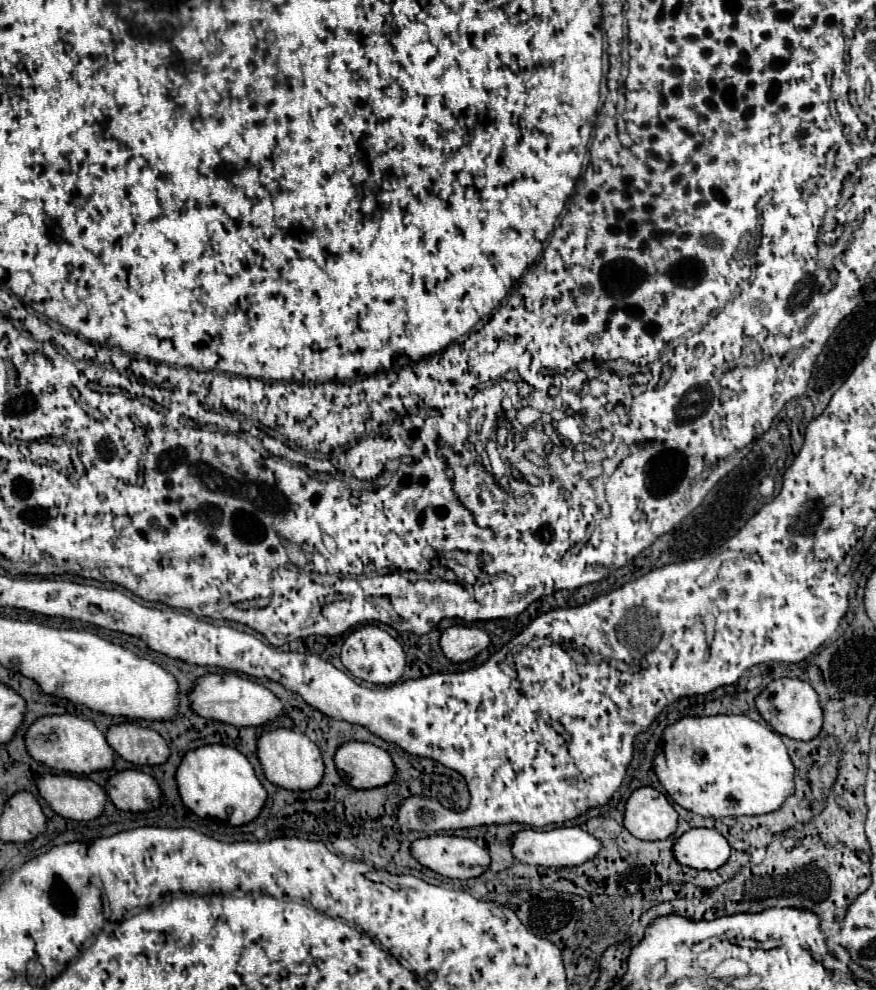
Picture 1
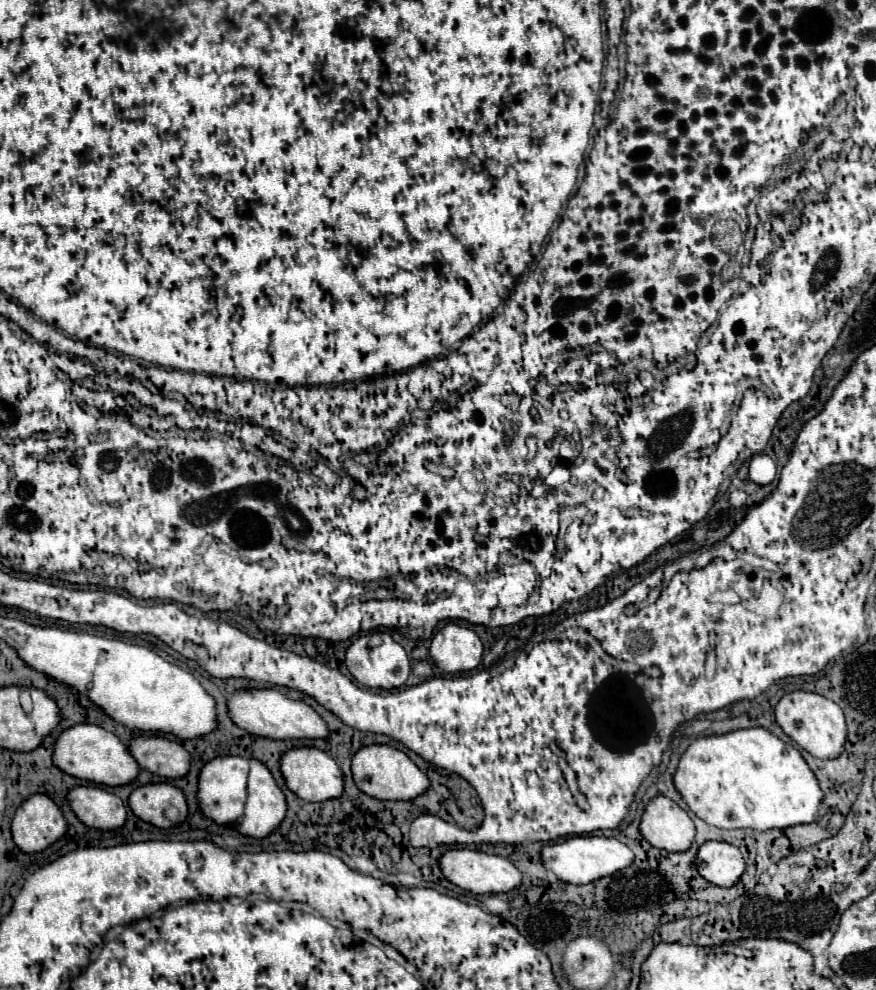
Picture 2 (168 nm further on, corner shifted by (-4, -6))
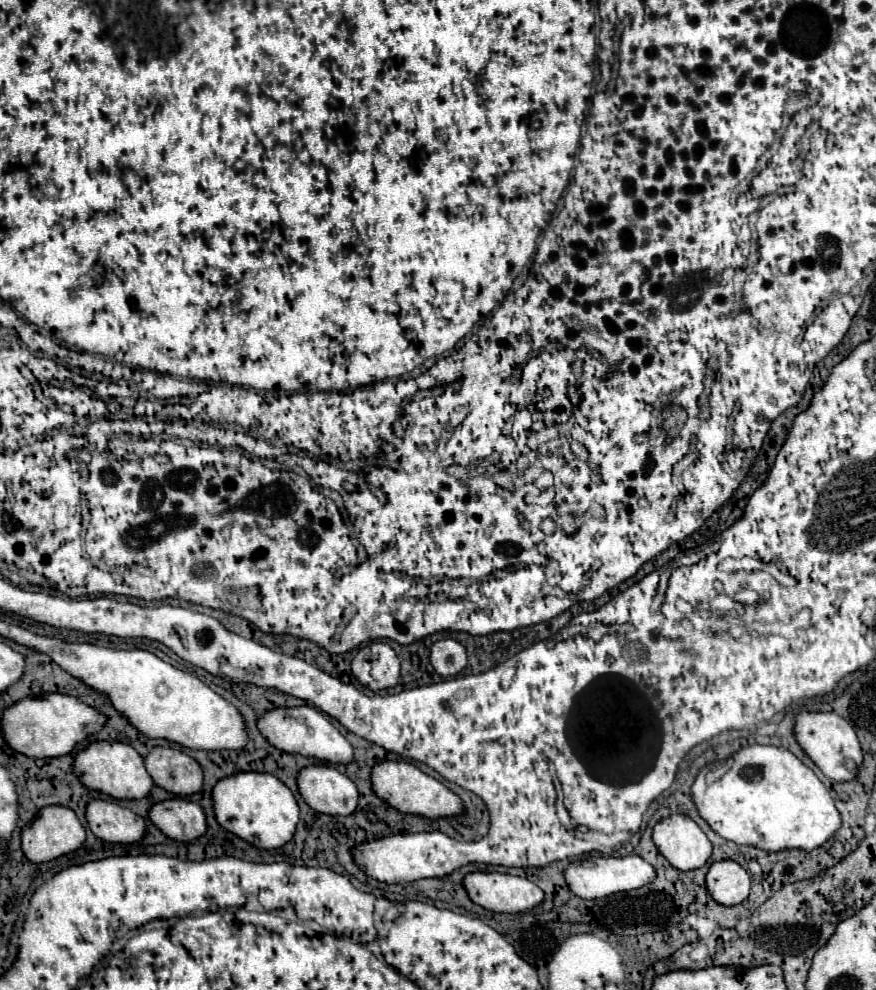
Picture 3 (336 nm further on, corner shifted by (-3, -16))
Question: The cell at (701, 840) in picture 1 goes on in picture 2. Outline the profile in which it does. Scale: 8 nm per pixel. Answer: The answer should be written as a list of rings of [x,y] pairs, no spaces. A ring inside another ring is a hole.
[[[708,840],[698,848],[696,866],[702,878],[722,888],[734,886],[744,872],[740,850],[728,842],[716,840]]]

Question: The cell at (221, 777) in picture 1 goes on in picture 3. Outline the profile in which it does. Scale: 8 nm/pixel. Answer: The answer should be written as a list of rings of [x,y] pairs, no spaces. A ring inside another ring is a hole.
[[[239,772],[235,776],[223,778],[213,788],[213,802],[217,822],[225,830],[265,850],[285,846],[293,838],[299,822],[299,804],[293,792],[273,774]]]

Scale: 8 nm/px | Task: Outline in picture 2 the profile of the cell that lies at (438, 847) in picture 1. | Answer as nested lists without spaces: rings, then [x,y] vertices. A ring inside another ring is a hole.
[[[452,848],[452,850],[444,852],[438,860],[438,866],[446,880],[450,880],[452,884],[460,886],[462,890],[468,890],[474,894],[508,892],[508,890],[516,888],[522,880],[522,874],[516,870],[516,866],[510,860],[506,860],[502,856],[478,852],[478,850],[468,850],[468,848]]]

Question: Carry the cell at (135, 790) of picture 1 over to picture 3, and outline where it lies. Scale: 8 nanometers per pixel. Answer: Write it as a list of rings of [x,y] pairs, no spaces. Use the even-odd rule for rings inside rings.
[[[173,798],[151,808],[153,824],[173,840],[191,842],[207,832],[205,812],[197,802]]]

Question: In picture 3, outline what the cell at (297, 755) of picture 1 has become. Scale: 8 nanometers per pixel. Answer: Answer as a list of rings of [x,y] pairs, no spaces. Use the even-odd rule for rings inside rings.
[[[309,766],[299,774],[299,792],[319,814],[349,816],[355,812],[359,792],[353,780],[331,766]]]

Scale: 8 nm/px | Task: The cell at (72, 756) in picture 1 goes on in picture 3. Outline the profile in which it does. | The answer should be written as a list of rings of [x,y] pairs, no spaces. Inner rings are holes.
[[[123,742],[89,744],[83,752],[77,754],[73,770],[87,788],[99,790],[117,800],[139,800],[139,798],[145,798],[153,788],[153,778],[145,770],[143,756],[133,746]]]

